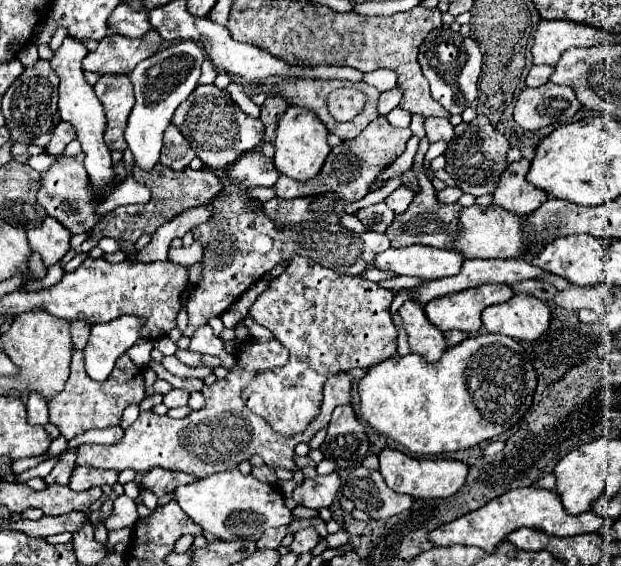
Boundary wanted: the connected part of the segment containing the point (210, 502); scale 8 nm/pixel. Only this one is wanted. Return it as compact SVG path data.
M239 469L215 473L195 483L177 487L175 501L193 523L221 541L257 541L265 529L281 527L291 521L291 511L285 507L277 487L263 483L253 475L243 475Z

